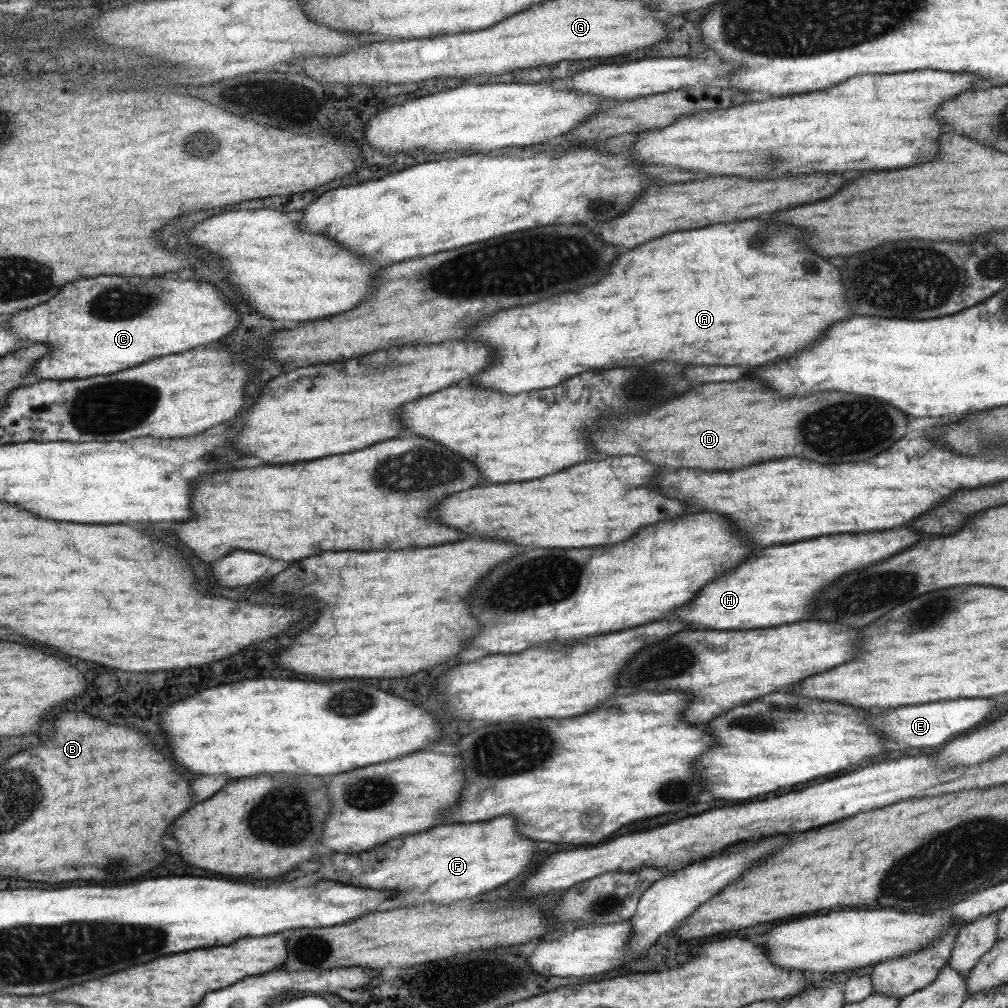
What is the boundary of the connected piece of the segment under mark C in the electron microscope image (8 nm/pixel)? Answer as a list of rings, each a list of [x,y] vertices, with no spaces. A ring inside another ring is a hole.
[[[97,276],[81,282],[67,284],[59,292],[61,296],[53,298],[47,304],[29,308],[27,312],[8,316],[11,329],[23,341],[51,345],[51,352],[43,356],[31,372],[32,381],[75,380],[92,376],[115,374],[137,367],[145,360],[179,354],[195,346],[223,338],[229,330],[239,324],[239,314],[229,308],[225,294],[219,292],[209,282],[195,280],[161,280],[161,278],[123,278],[123,276]]]

